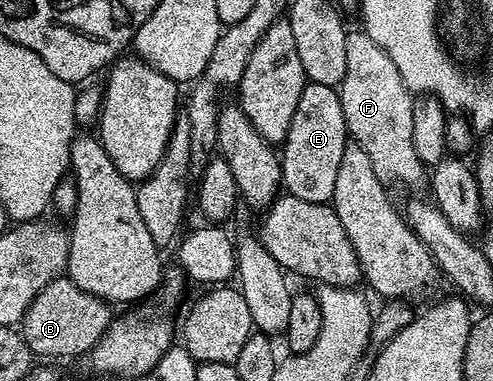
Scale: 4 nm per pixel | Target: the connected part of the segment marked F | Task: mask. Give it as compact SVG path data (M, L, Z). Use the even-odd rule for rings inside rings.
M363 30L349 31L346 38L346 78L338 86L342 114L346 118L349 137L359 143L366 154L370 154L370 162L374 162L374 174L384 181L385 185L416 184L425 179L426 168L420 161L420 152L416 149L416 112L412 109L413 93L408 91L406 82L402 82L402 74L398 74L398 66L390 59L390 54L370 38L370 34Z

